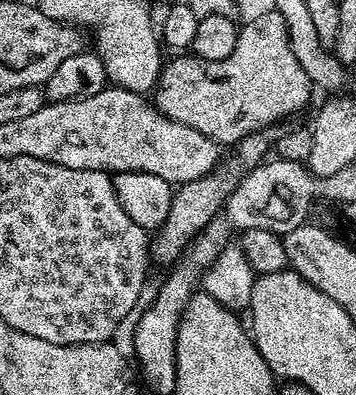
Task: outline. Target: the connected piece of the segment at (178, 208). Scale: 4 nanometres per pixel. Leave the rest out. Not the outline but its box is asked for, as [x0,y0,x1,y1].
[149,122,289,265]

